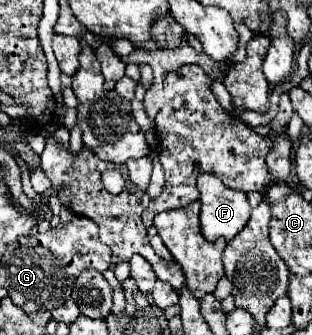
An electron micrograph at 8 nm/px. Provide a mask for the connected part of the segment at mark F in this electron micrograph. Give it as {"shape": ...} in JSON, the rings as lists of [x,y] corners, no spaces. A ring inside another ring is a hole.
{"shape":[[[214,174],[198,176],[200,190],[200,228],[206,240],[232,240],[250,218],[250,204],[244,192],[230,190]]]}

